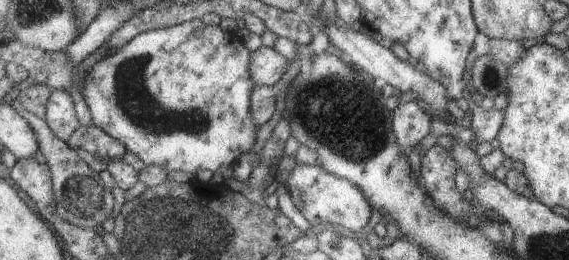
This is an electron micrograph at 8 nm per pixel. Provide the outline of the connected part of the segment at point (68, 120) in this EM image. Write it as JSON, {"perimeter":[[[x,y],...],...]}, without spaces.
{"perimeter":[[[50,91],[44,121],[59,140],[66,142],[68,136],[79,126],[69,94],[65,91]]]}

